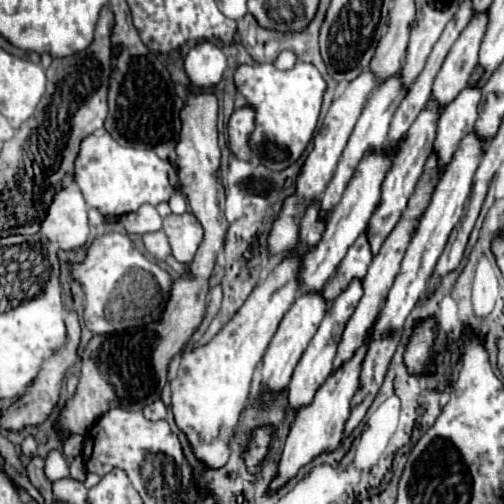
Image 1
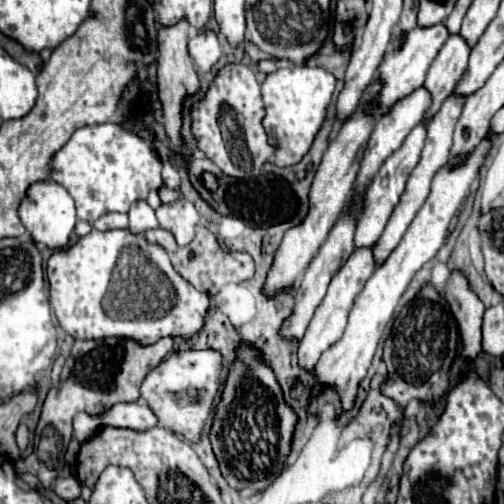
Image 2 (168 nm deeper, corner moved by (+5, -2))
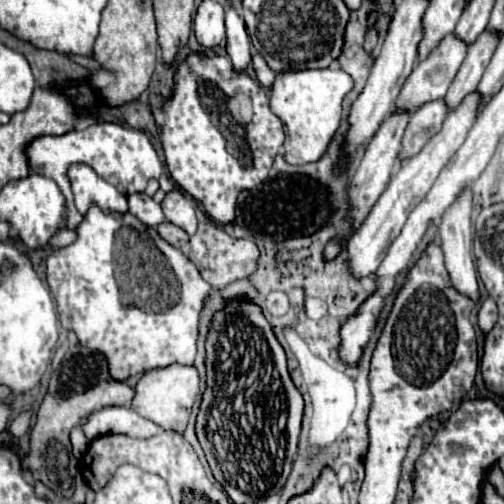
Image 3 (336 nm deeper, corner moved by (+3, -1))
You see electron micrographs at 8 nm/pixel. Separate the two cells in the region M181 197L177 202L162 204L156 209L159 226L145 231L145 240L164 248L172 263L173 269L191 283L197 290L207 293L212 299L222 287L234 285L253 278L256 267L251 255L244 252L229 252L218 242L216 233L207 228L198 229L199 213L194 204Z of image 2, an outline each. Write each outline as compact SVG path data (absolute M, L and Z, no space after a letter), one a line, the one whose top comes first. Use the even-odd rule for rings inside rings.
M181 197L173 204L162 204L156 209L159 228L172 233L177 245L181 247L191 243L198 229L200 215L191 202Z
M159 226L156 229L145 231L143 236L149 243L164 248L173 269L197 290L207 293L211 299L221 291L222 287L247 281L253 278L256 271L251 255L244 252L229 252L222 243L218 242L216 233L207 228L197 229L195 238L186 247L177 245L172 233L159 228Z

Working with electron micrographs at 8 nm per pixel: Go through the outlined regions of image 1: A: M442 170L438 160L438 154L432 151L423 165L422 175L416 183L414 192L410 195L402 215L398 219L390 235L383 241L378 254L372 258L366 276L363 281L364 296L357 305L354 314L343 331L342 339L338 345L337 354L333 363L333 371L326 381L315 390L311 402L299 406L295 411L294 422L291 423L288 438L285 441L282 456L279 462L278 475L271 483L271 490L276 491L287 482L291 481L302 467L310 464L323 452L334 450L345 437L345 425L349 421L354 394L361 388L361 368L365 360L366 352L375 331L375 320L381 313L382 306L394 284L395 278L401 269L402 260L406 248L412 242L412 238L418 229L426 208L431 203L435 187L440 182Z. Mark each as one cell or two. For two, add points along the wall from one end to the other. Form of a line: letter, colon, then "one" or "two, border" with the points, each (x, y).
A: two, border (374, 324), (367, 329), (363, 340), (350, 356), (333, 370)

